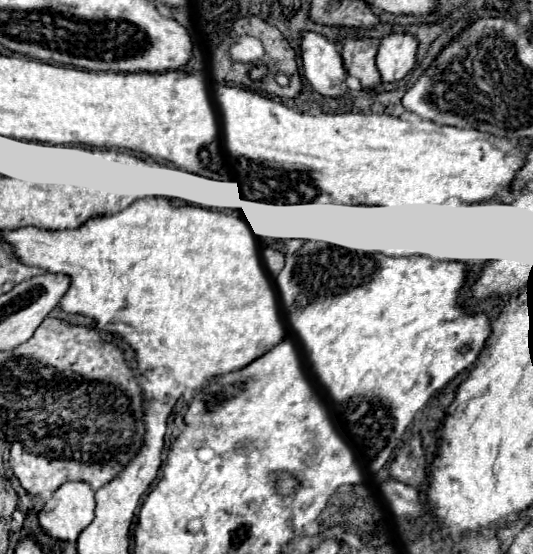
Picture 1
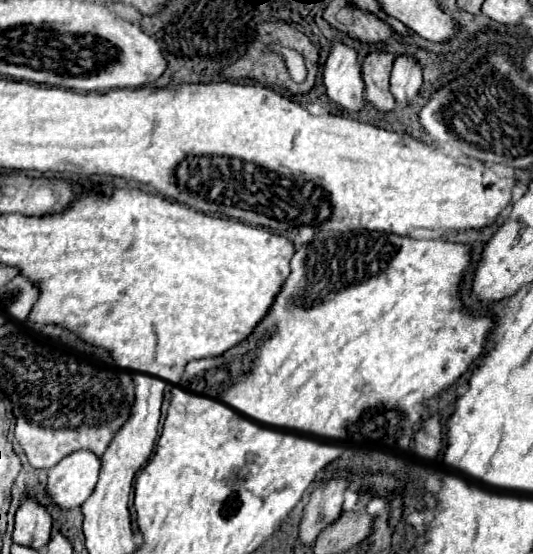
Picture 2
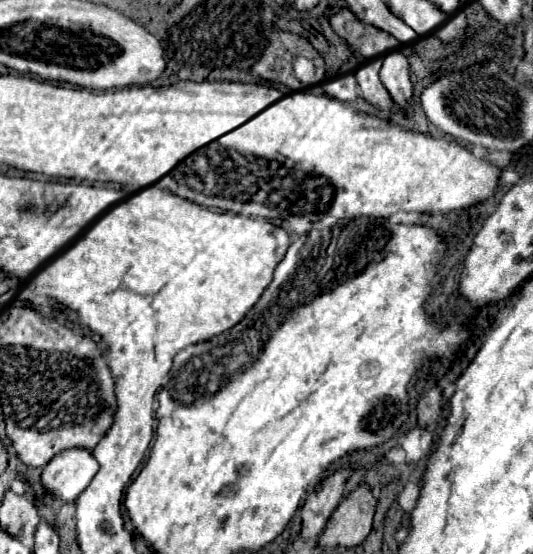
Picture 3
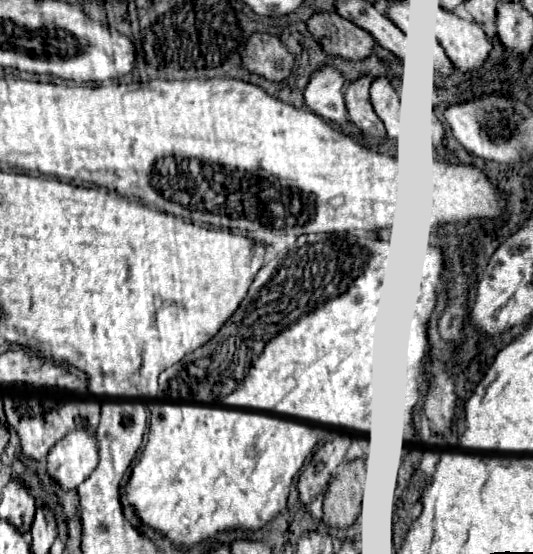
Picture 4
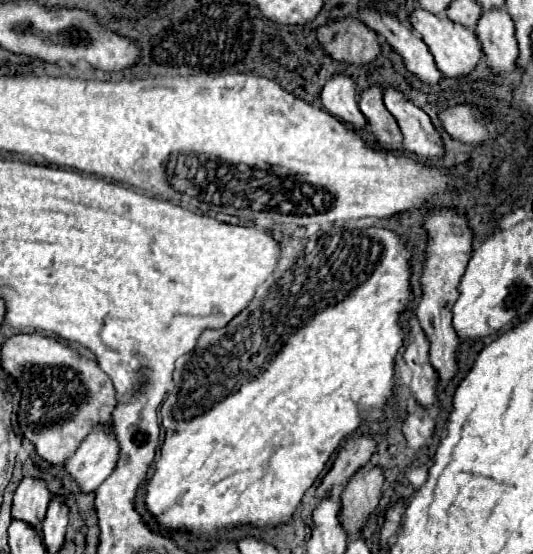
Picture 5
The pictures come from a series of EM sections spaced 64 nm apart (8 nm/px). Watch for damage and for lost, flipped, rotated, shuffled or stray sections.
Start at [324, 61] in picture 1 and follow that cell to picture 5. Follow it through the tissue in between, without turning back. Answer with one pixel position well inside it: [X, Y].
[339, 96]

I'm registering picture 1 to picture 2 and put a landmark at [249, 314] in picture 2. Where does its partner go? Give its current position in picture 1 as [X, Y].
[266, 322]

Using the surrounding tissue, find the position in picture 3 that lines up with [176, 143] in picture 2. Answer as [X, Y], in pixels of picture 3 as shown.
[182, 143]

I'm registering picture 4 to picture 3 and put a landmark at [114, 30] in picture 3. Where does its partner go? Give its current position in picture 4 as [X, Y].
[88, 27]

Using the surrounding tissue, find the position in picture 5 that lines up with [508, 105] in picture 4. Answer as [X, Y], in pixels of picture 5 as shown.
[495, 100]

